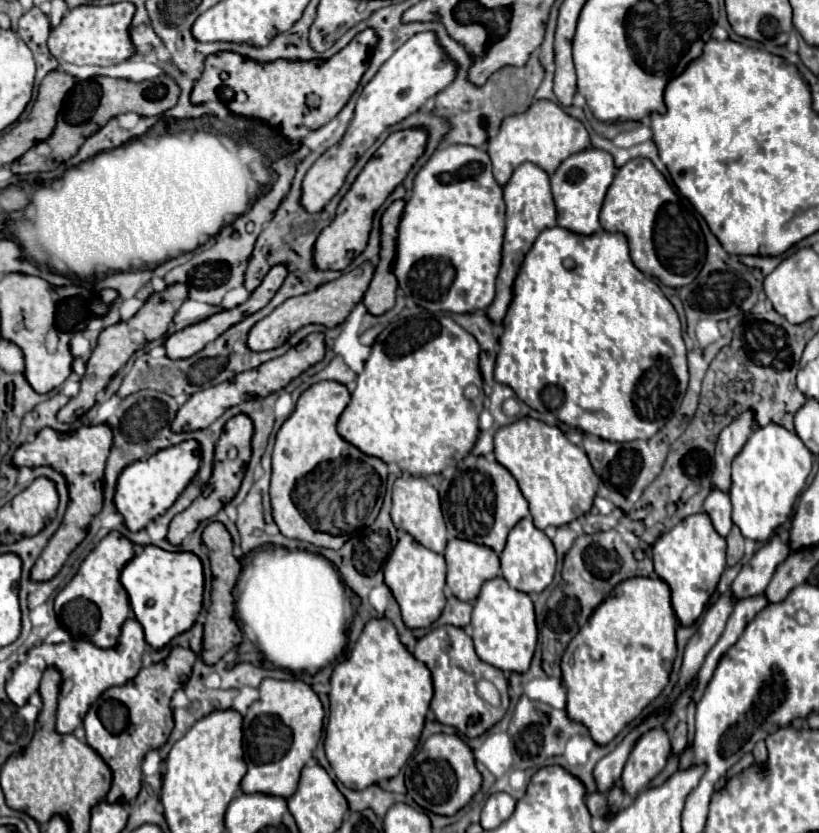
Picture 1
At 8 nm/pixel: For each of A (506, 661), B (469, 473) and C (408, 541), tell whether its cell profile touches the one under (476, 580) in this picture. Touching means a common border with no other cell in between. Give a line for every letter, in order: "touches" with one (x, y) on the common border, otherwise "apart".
A: touches (481, 587)
B: touches (476, 543)
C: touches (446, 568)

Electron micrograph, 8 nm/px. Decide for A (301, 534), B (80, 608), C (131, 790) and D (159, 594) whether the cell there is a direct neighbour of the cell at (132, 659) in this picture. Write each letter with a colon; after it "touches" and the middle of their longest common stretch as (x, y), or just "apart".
A: apart
B: touches (100, 646)
C: touches (137, 673)
D: touches (142, 630)

